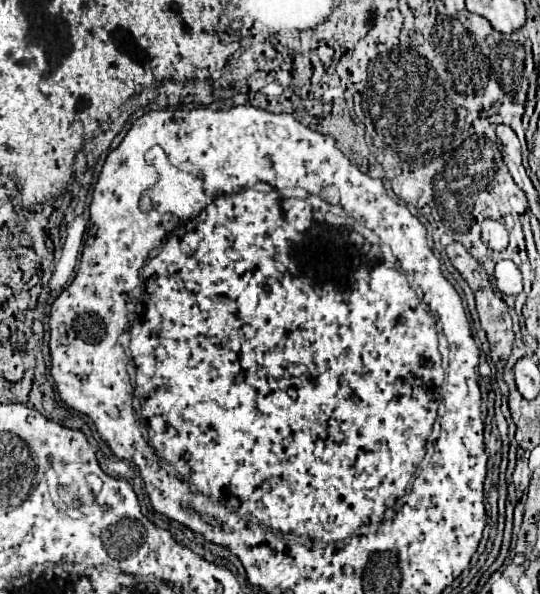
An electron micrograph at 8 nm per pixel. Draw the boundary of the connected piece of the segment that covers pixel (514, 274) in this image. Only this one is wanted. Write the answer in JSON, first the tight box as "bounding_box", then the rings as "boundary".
{"bounding_box":[494,261,522,295],"boundary":[[[512,261],[496,263],[494,279],[496,279],[496,287],[500,293],[504,293],[504,295],[522,293],[522,275],[520,275],[520,269]]]}

